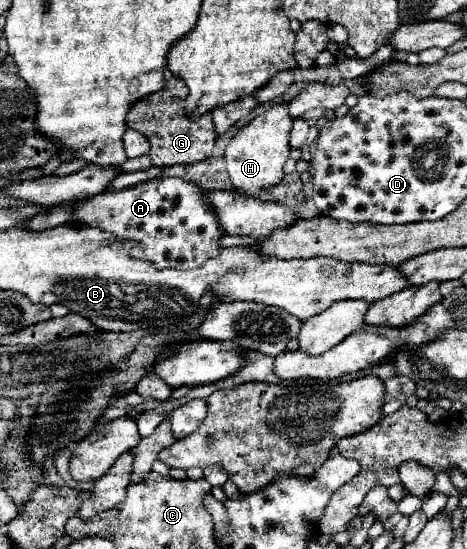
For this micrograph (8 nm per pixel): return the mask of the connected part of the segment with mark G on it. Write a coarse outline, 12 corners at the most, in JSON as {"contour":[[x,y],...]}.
{"contour":[[166,84],[126,116],[150,142],[154,166],[194,164],[212,154],[212,114],[182,114],[186,86]]}

